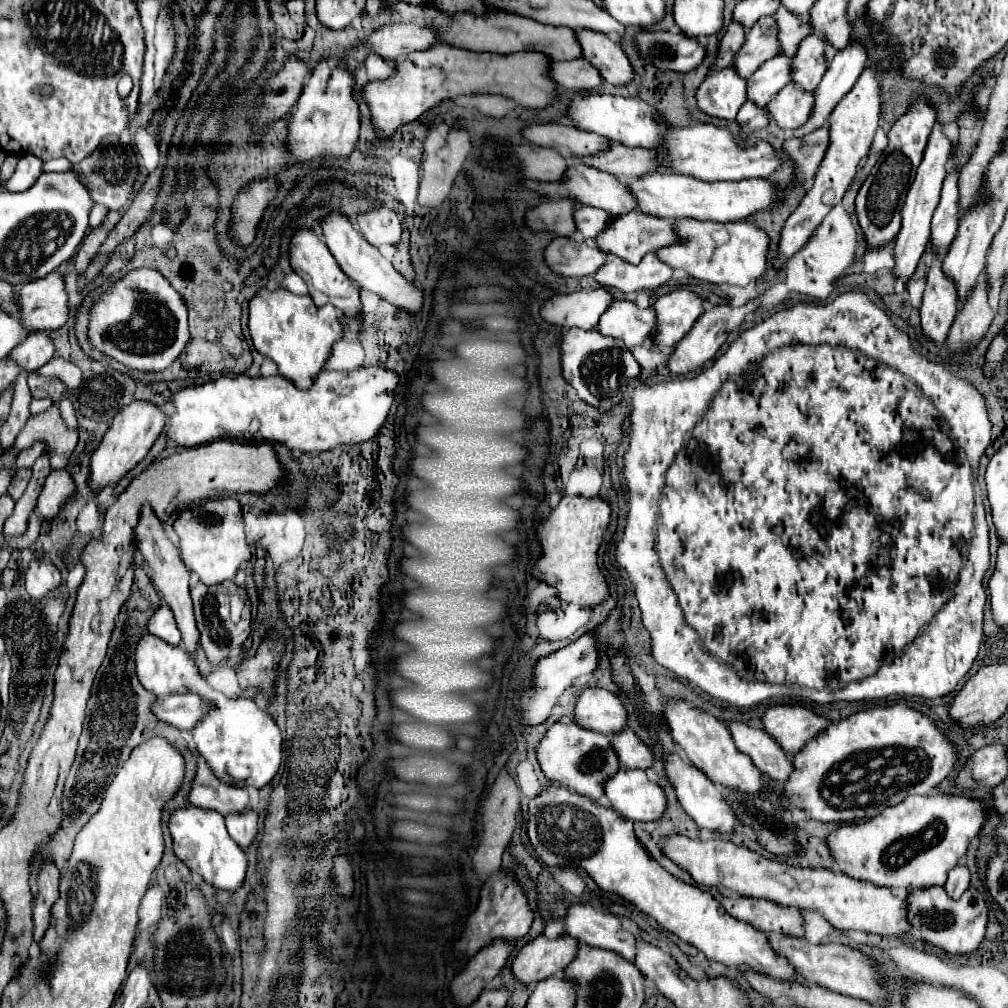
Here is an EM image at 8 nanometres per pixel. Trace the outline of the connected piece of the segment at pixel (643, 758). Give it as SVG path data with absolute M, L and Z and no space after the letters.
M630 728L622 730L612 740L612 746L618 752L618 758L624 768L628 766L628 768L638 768L638 770L648 770L654 764L652 748L646 746Z

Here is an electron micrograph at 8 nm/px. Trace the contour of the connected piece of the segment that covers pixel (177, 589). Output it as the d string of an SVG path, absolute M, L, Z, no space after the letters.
M150 506L142 508L142 518L140 518L140 524L136 526L136 546L138 546L144 562L154 570L154 576L152 576L154 586L156 586L156 590L160 590L164 594L166 604L174 612L176 622L178 622L178 630L182 632L182 644L188 650L188 654L194 658L194 652L200 646L200 632L198 632L196 622L194 622L192 600L190 600L190 592L188 592L188 570L184 570L184 562L180 562L178 550L168 540L164 526L154 516Z

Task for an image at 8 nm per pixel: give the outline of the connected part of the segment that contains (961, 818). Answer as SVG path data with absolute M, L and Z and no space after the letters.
M936 792L930 796L908 796L866 822L844 824L826 842L840 870L852 878L900 890L944 886L948 872L966 854L970 840L978 836L986 820L988 808L982 800Z

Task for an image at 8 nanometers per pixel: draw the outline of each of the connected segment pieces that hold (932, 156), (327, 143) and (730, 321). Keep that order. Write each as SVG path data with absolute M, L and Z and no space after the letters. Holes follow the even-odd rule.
M936 122L932 128L932 134L928 138L922 164L918 166L918 174L908 190L906 202L904 202L902 212L900 212L902 214L902 228L896 236L896 248L894 248L894 276L900 278L904 284L914 274L918 260L920 260L922 252L926 250L926 244L930 238L930 220L932 220L932 214L940 202L940 190L942 190L942 182L946 178L946 166L948 166L948 160L952 156L952 150L954 150L952 140L944 134L942 124Z
M322 58L314 66L296 104L296 110L292 110L292 118L290 118L290 130L286 140L290 162L344 158L352 154L352 150L356 148L358 130L360 130L360 110L353 93L354 84L356 84L354 70L348 70L348 66L334 64L334 68L330 70L330 58ZM328 86L332 86L332 92L328 90Z
M754 298L754 300L746 302L744 306L722 304L722 306L716 306L716 308L708 310L708 312L704 312L704 314L698 318L698 322L694 324L694 328L686 334L686 338L682 338L682 340L676 344L672 356L670 356L670 360L668 360L668 364L666 364L668 370L670 370L670 374L672 374L672 376L682 376L682 374L688 374L688 372L694 372L694 370L704 368L704 364L710 362L710 360L716 356L716 352L720 350L720 346L726 342L728 332L734 330L734 328L738 328L738 326L744 322L744 318L746 318L748 314L752 314L756 308L758 308L758 300Z

